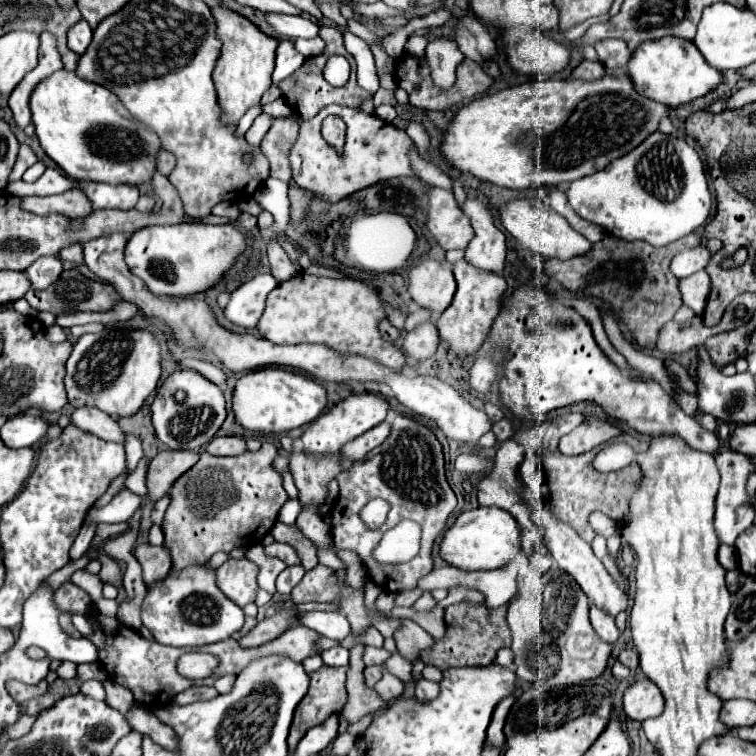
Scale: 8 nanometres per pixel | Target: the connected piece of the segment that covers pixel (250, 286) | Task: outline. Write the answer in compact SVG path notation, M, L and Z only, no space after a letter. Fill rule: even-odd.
M257 273L247 279L239 289L231 293L231 299L225 307L225 317L243 329L255 329L267 295L277 287L277 281L271 273Z

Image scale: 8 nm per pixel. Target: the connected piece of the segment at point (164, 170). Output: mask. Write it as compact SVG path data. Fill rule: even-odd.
M161 149L158 153L157 170L168 177L175 165L176 159L174 155L164 149Z

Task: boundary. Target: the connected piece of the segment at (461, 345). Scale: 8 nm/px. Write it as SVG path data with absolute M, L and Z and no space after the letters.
M465 259L453 263L453 275L457 281L457 293L451 305L437 319L437 329L439 335L449 343L449 347L453 347L453 353L465 359L471 353L475 353L487 337L491 323L499 313L499 299L505 291L505 279L497 273L473 267Z

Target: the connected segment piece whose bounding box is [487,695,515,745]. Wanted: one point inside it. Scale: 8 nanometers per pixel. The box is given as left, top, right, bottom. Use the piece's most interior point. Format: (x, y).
(495, 734)

